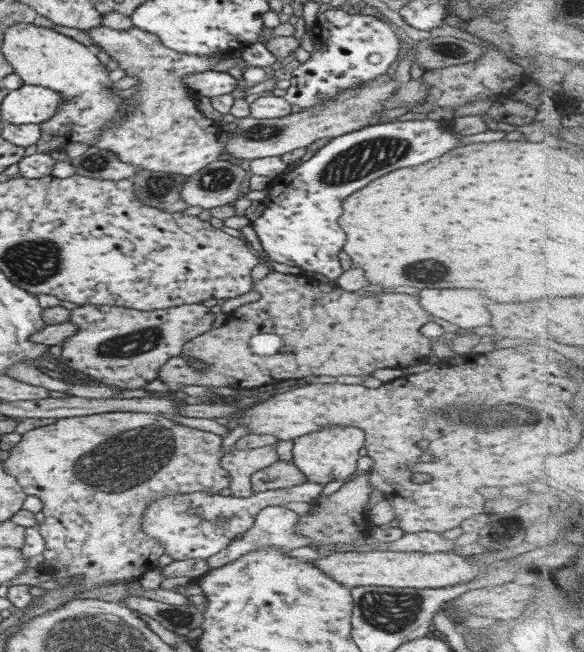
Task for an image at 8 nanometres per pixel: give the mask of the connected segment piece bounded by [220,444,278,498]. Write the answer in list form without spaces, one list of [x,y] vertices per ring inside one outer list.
[[[275,444],[259,448],[231,449],[220,459],[220,466],[230,475],[230,496],[235,498],[249,498],[255,492],[251,489],[250,477],[259,470],[263,470],[278,460]]]

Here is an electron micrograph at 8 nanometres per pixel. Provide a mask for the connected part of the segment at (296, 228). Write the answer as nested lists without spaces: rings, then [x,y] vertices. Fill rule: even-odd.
[[[430,119],[389,120],[387,123],[369,125],[330,139],[324,146],[315,151],[307,161],[301,162],[297,167],[290,167],[285,174],[270,177],[264,189],[266,196],[261,201],[264,209],[254,221],[249,222],[266,254],[265,259],[261,259],[261,262],[267,265],[268,262],[273,260],[287,264],[287,266],[297,266],[303,274],[313,271],[322,274],[329,280],[335,280],[341,274],[337,254],[339,254],[339,250],[345,242],[345,234],[337,226],[337,218],[341,214],[339,204],[341,198],[349,196],[351,192],[363,188],[367,182],[375,180],[375,178],[379,178],[387,172],[435,160],[441,154],[445,154],[445,152],[449,152],[457,146],[459,146],[459,136],[453,134],[450,126],[441,126],[439,122]]]

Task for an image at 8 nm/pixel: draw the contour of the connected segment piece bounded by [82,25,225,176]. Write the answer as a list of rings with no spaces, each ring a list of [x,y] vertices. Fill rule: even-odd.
[[[99,25],[91,30],[82,30],[88,34],[93,41],[94,51],[103,51],[112,61],[117,61],[117,68],[122,68],[124,76],[137,77],[137,92],[125,99],[127,103],[127,114],[121,118],[119,126],[105,126],[105,132],[97,136],[97,142],[93,146],[104,151],[111,151],[117,155],[122,163],[135,165],[135,167],[153,171],[154,173],[173,173],[188,176],[216,161],[217,156],[223,150],[223,129],[214,125],[210,119],[203,116],[195,107],[198,95],[194,93],[181,77],[195,71],[201,72],[211,69],[218,57],[192,56],[189,54],[178,54],[173,50],[165,48],[160,40],[145,30],[131,26],[126,30],[114,30],[104,25]]]

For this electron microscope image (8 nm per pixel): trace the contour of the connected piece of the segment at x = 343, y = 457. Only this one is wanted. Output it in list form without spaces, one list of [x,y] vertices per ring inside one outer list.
[[[330,427],[291,441],[292,464],[304,475],[307,482],[324,485],[333,480],[349,480],[349,477],[354,476],[359,448],[364,443],[364,433],[352,427]]]

